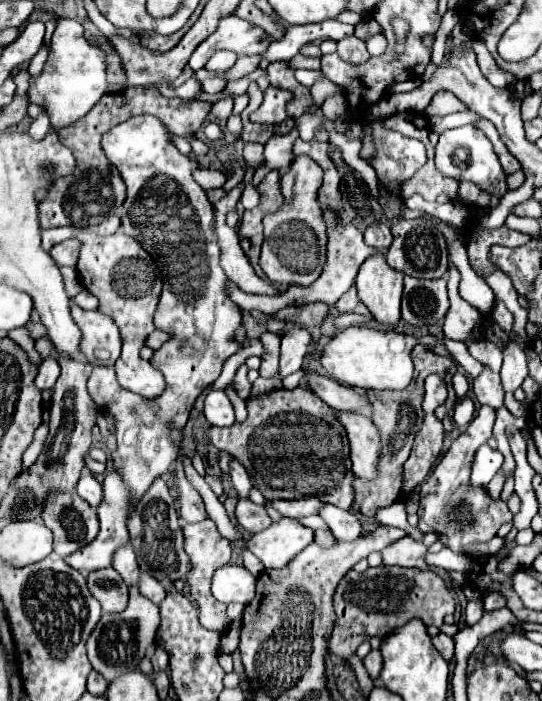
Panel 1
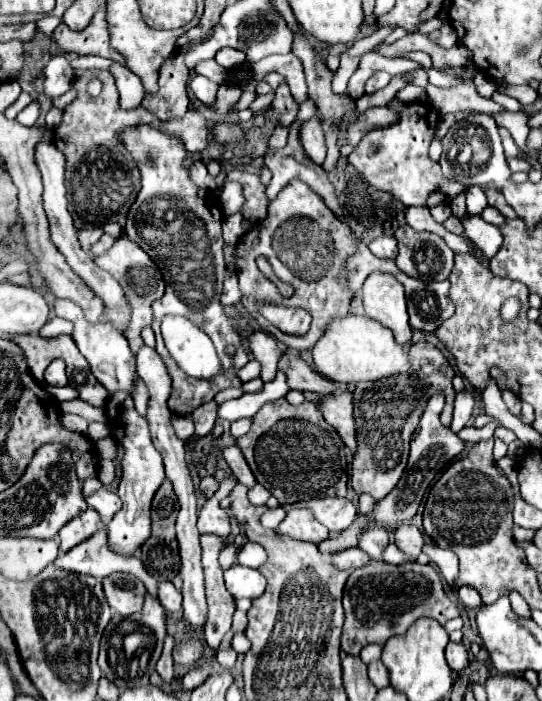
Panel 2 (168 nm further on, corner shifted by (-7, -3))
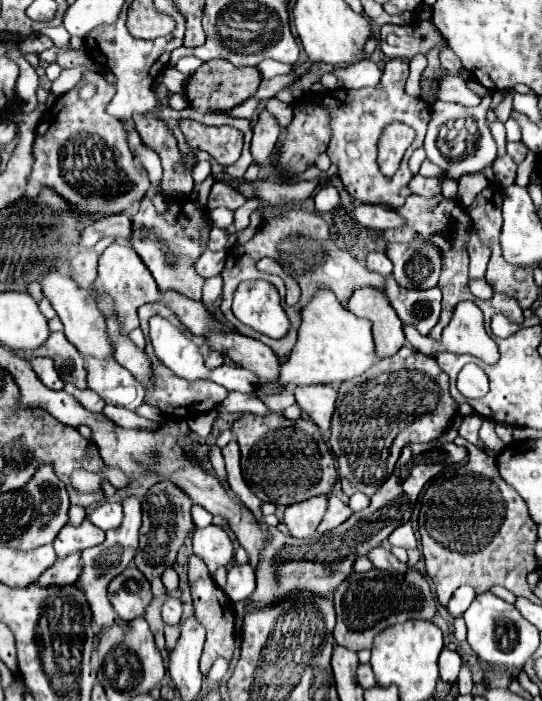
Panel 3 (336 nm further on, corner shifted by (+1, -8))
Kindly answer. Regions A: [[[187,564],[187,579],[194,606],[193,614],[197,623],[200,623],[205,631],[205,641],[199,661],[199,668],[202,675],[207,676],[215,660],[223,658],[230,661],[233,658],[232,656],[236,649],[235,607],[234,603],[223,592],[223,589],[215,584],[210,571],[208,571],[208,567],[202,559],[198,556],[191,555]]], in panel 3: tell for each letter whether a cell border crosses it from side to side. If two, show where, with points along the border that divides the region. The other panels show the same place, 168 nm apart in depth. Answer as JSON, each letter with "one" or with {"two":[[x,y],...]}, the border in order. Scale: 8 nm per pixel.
{"A":"one"}

